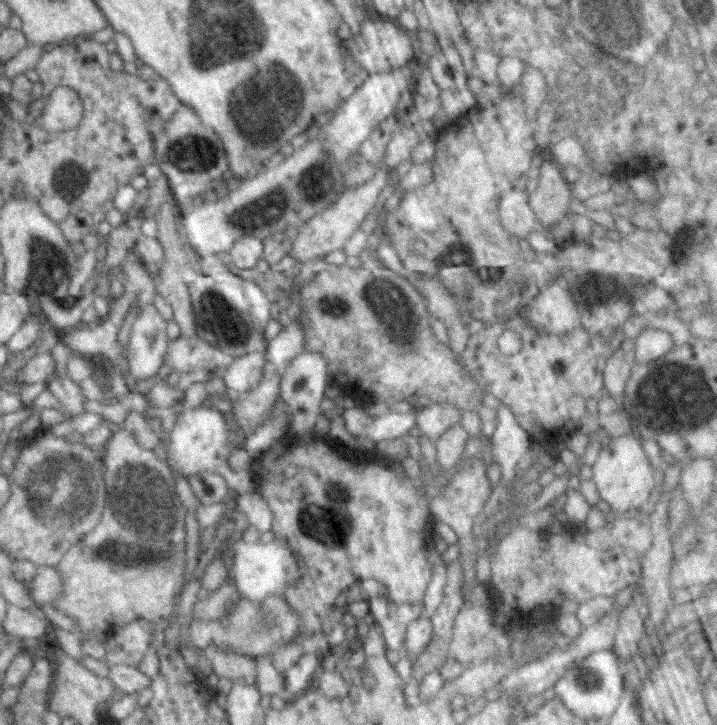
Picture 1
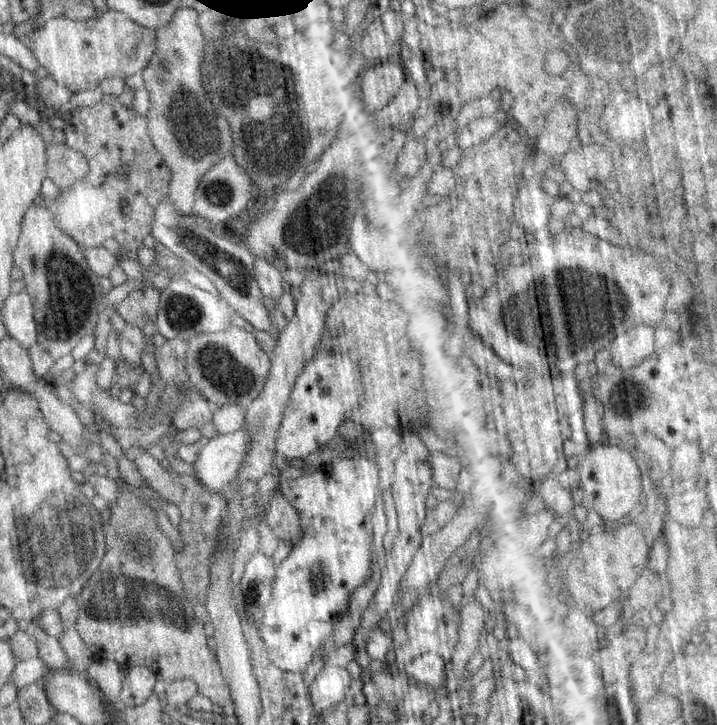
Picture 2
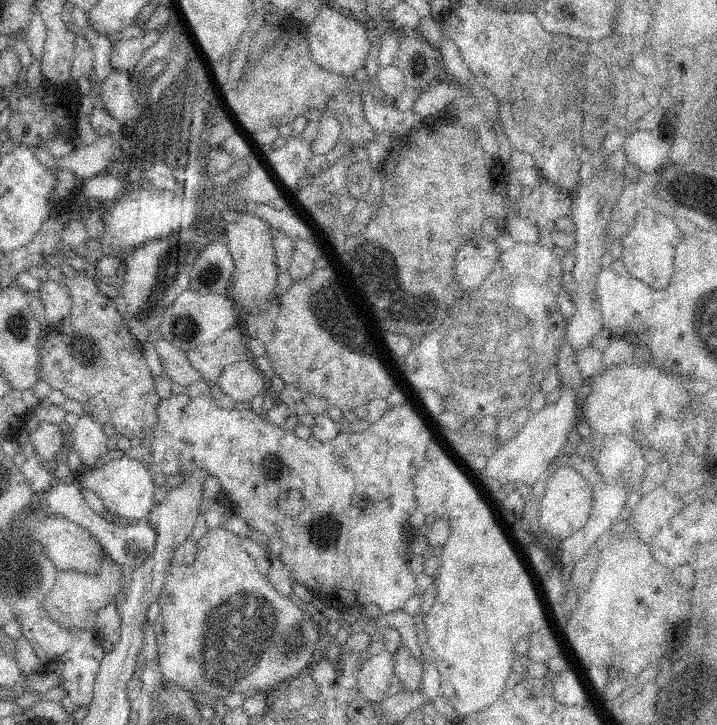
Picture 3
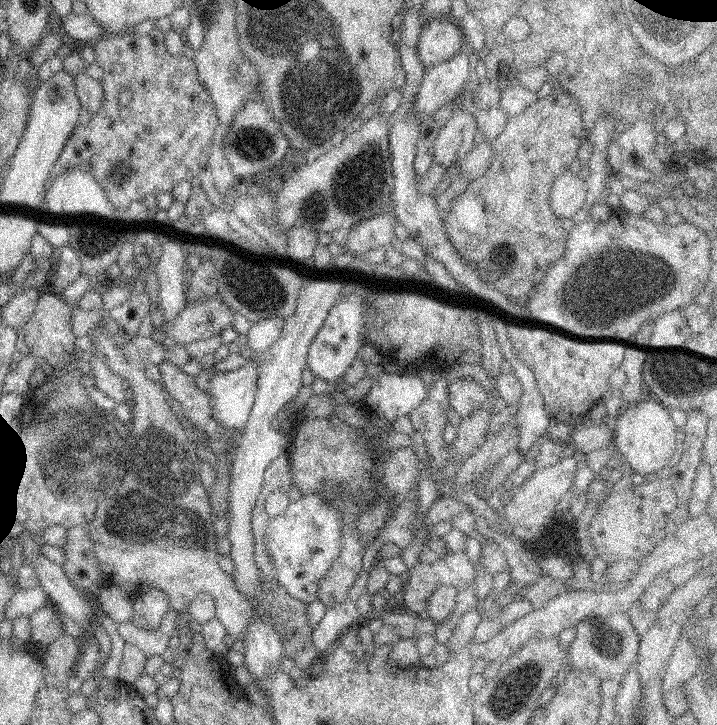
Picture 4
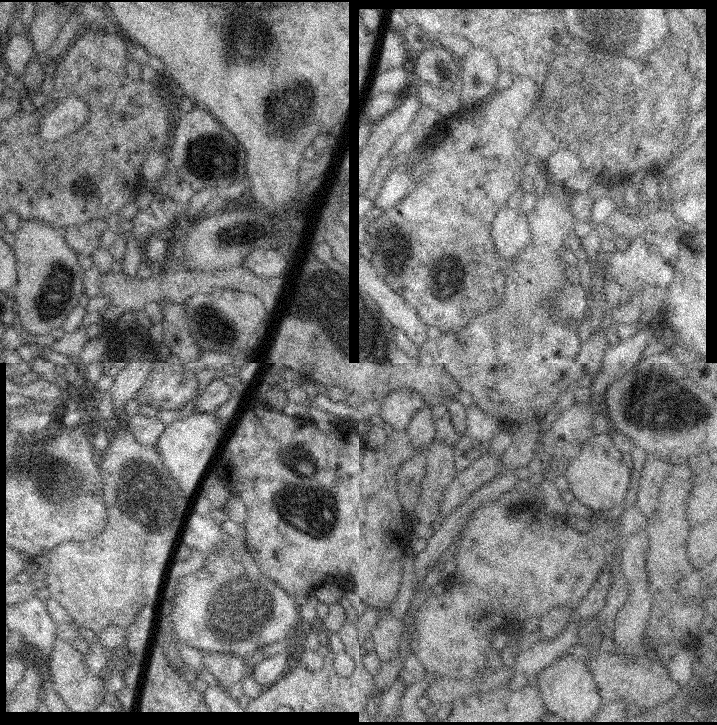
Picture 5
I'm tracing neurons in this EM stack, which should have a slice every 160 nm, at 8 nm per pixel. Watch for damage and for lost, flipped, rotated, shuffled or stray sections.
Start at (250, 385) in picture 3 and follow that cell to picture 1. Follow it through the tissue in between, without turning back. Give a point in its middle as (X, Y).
(244, 373)

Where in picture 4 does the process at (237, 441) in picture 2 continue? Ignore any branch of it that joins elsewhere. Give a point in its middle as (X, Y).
(231, 395)

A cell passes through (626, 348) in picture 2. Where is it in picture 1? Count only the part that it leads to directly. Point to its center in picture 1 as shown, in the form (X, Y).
(650, 345)

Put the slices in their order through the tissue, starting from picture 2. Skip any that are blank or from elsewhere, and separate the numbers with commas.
2, 4, 1, 5, 3

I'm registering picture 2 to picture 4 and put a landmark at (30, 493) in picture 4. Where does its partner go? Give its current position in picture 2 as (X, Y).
(8, 581)

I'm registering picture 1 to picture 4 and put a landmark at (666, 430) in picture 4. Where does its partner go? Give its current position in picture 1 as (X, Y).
(643, 460)

